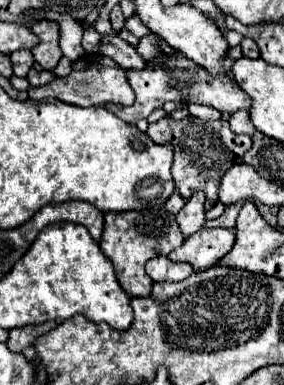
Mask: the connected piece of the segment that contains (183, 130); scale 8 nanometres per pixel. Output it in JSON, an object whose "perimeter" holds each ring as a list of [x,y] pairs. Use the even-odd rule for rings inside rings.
{"perimeter":[[[186,116],[182,120],[162,118],[160,122],[150,124],[146,134],[156,144],[170,142],[174,146],[172,176],[176,182],[176,190],[184,198],[190,198],[190,194],[194,192],[204,192],[210,202],[218,202],[218,186],[224,172],[238,160],[242,160],[244,152],[252,146],[250,136],[230,132],[230,124],[222,118],[218,120],[202,120],[196,116]]]}

